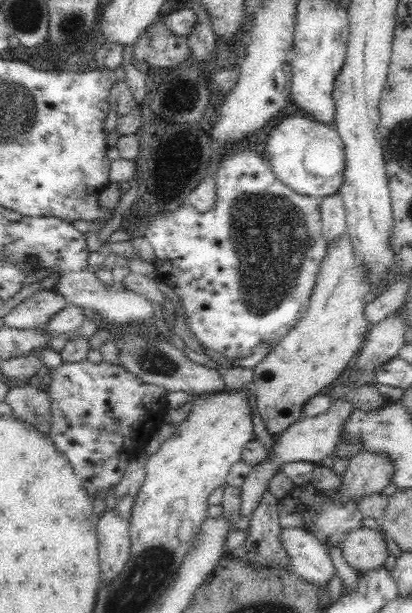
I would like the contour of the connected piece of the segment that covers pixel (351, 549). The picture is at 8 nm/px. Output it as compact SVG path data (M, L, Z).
M365 526L351 529L341 539L341 549L345 561L358 571L372 570L385 565L389 551L386 537L380 529Z

